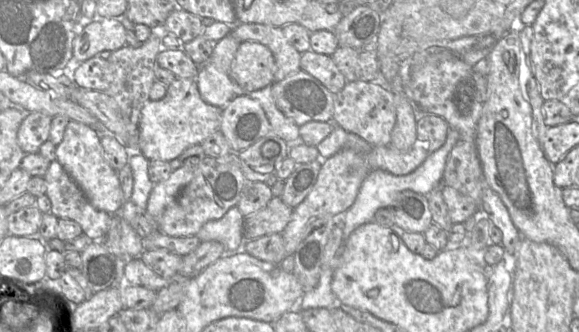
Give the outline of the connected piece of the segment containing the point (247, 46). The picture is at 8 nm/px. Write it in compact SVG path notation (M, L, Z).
M245 41L237 49L231 77L246 93L275 83L276 63L269 48L259 42Z

